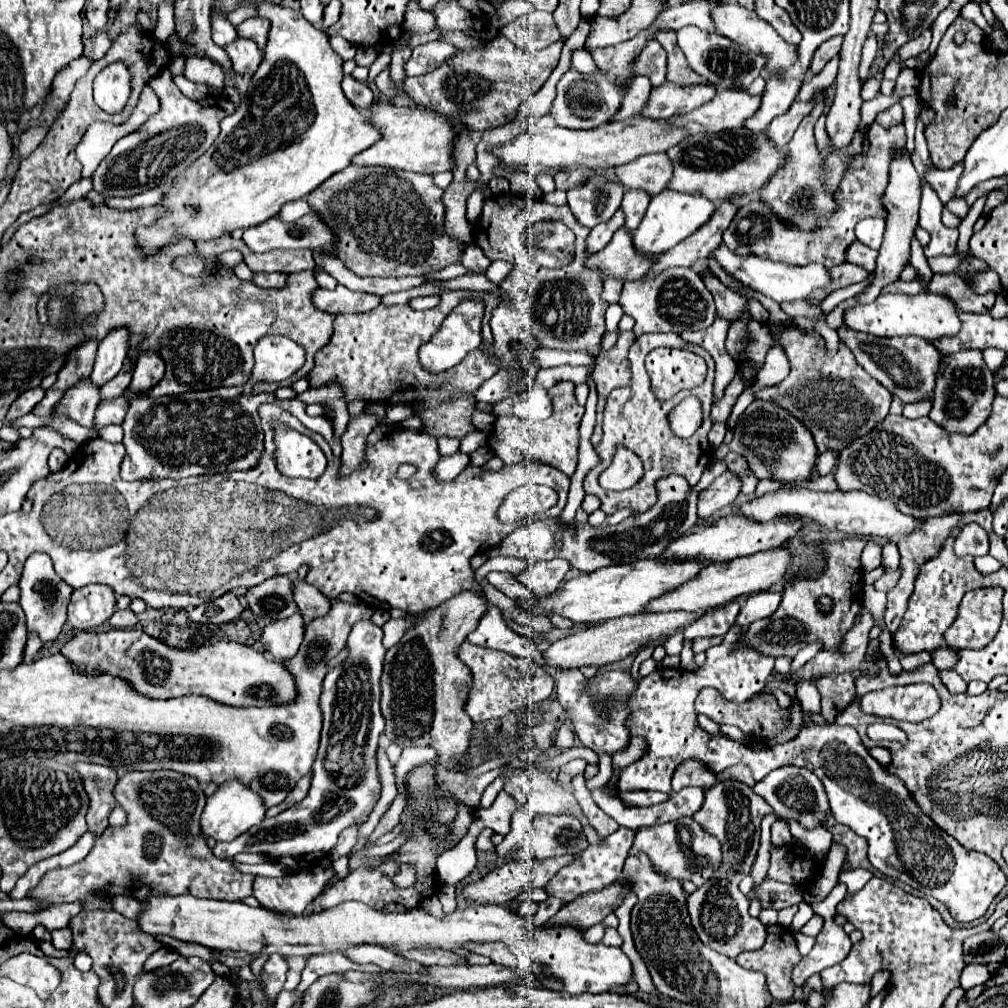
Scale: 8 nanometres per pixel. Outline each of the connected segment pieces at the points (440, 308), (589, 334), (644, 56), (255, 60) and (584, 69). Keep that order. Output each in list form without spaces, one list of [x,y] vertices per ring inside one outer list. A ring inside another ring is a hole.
[[[443,291],[439,295],[439,305],[429,311],[416,311],[409,305],[378,305],[375,309],[361,315],[337,315],[333,323],[331,341],[315,353],[315,367],[309,373],[309,387],[323,387],[327,383],[337,383],[343,387],[345,401],[363,399],[363,401],[381,401],[387,405],[409,403],[411,407],[419,407],[415,413],[423,427],[421,433],[427,433],[435,439],[453,437],[463,439],[475,425],[471,421],[475,409],[475,391],[481,387],[485,379],[489,379],[497,369],[495,361],[487,361],[483,353],[469,353],[459,365],[449,371],[429,373],[421,367],[417,351],[423,343],[427,343],[441,327],[445,315],[467,297],[477,297],[485,301],[485,317],[481,329],[481,347],[493,347],[491,333],[491,313],[499,305],[499,297],[493,293],[479,291]]]
[[[519,195],[485,199],[477,223],[483,225],[475,235],[475,243],[483,253],[491,261],[505,259],[513,263],[513,271],[507,275],[505,285],[501,285],[501,293],[513,301],[515,311],[531,315],[539,345],[599,355],[609,303],[601,299],[603,277],[599,277],[599,269],[587,269],[585,265],[587,257],[591,257],[587,253],[591,229],[579,225],[567,205],[555,207],[543,199],[525,201]],[[571,233],[575,235],[573,247]]]
[[[651,41],[643,47],[643,53],[639,53],[639,57],[635,57],[635,61],[631,61],[631,69],[635,69],[637,75],[647,75],[653,71],[655,77],[649,77],[653,87],[659,87],[665,83],[665,75],[667,75],[667,57],[665,57],[665,49],[657,43]]]
[[[237,39],[225,47],[235,75],[253,75],[263,63],[263,51],[251,39]]]
[[[575,53],[571,63],[573,63],[573,67],[577,67],[581,73],[587,73],[587,75],[595,73],[595,61],[593,61],[587,53]]]

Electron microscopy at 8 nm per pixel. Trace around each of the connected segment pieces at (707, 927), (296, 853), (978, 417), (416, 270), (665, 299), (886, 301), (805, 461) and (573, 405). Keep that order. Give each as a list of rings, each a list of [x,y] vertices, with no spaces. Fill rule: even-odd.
[[[727,779],[705,789],[703,807],[699,809],[699,813],[693,815],[695,821],[703,825],[703,829],[719,837],[723,845],[723,865],[703,887],[697,887],[697,891],[687,897],[691,923],[699,939],[707,947],[731,959],[735,959],[743,951],[759,949],[767,937],[765,925],[749,915],[749,899],[737,889],[737,885],[751,871],[751,865],[755,861],[761,833],[759,823],[767,813],[773,813],[773,809],[767,805],[767,801],[763,801],[763,797],[755,795],[749,785]]]
[[[359,621],[351,629],[347,639],[347,659],[341,661],[341,665],[329,669],[323,679],[319,705],[323,713],[323,731],[319,755],[313,763],[313,779],[307,797],[291,809],[283,811],[281,815],[265,819],[255,829],[243,833],[243,837],[237,837],[231,843],[215,843],[215,857],[231,859],[233,855],[243,851],[263,853],[271,861],[285,865],[289,871],[309,869],[315,865],[311,861],[321,859],[331,851],[331,847],[337,843],[337,835],[345,827],[353,825],[357,819],[367,819],[381,793],[375,751],[371,751],[371,739],[379,739],[385,727],[379,709],[379,677],[385,657],[385,647],[381,645],[381,639],[381,627],[369,621]],[[291,859],[297,859],[301,863],[291,863]]]
[[[959,351],[955,355],[943,355],[939,373],[935,375],[935,395],[933,409],[929,417],[947,431],[973,433],[991,413],[991,403],[995,399],[993,371],[983,363],[981,351]]]
[[[357,167],[335,173],[323,185],[307,195],[309,207],[335,235],[335,251],[339,259],[359,277],[405,277],[405,275],[431,275],[451,263],[459,263],[463,255],[463,241],[445,233],[445,205],[443,191],[433,183],[431,175],[411,171],[397,171],[387,167]]]
[[[691,267],[665,269],[663,273],[659,273],[659,277],[653,277],[651,281],[627,281],[623,285],[619,303],[623,311],[635,319],[633,333],[637,337],[643,333],[677,333],[685,329],[705,329],[713,323],[715,313],[709,309],[711,297],[701,297],[701,285],[703,281],[699,273],[695,273]]]
[[[921,291],[919,295],[879,295],[871,305],[855,305],[847,309],[843,323],[855,331],[865,331],[875,337],[917,335],[927,341],[935,341],[939,337],[953,337],[959,333],[959,307],[949,297],[931,291]]]
[[[755,399],[737,419],[735,437],[729,443],[729,449],[747,459],[749,469],[757,479],[773,479],[783,483],[809,479],[815,473],[819,457],[811,431],[799,419],[791,417],[787,409],[763,399]]]
[[[561,381],[549,388],[547,395],[553,403],[553,413],[549,419],[535,423],[535,421],[525,421],[515,415],[501,415],[497,417],[493,425],[493,433],[489,437],[489,447],[491,451],[505,463],[505,465],[515,465],[525,459],[533,461],[543,461],[551,467],[561,469],[569,477],[573,475],[577,467],[577,445],[579,445],[579,423],[585,413],[585,407],[581,407],[575,399],[575,385],[571,381]]]

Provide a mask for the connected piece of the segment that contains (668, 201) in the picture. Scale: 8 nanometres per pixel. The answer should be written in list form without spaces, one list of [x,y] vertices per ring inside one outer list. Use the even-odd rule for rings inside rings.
[[[663,189],[655,197],[651,197],[649,209],[641,221],[641,225],[633,231],[633,243],[641,253],[665,253],[673,245],[677,245],[683,237],[689,237],[695,229],[699,229],[715,211],[715,203],[707,201],[707,197],[699,197],[699,193],[679,193],[673,189]]]

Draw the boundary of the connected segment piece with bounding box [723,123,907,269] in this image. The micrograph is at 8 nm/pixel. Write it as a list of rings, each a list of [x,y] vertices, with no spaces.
[[[893,125],[889,129],[883,127],[869,127],[867,137],[865,137],[865,151],[861,155],[857,155],[853,161],[849,161],[849,169],[847,175],[843,177],[841,185],[839,185],[839,193],[837,193],[837,203],[839,209],[833,213],[831,219],[817,219],[817,227],[813,233],[803,233],[803,231],[791,231],[787,227],[783,227],[781,223],[777,223],[777,217],[769,211],[767,205],[763,205],[759,199],[749,199],[739,207],[739,213],[733,217],[731,225],[727,227],[727,231],[723,233],[723,243],[733,251],[739,253],[739,257],[763,257],[769,261],[781,261],[781,263],[789,263],[789,265],[807,265],[807,263],[821,263],[827,269],[841,265],[845,261],[845,249],[855,241],[855,225],[871,215],[885,215],[887,217],[887,209],[883,209],[883,193],[887,189],[887,173],[889,173],[889,165],[891,165],[891,151],[895,157],[895,151],[907,151],[907,135],[905,135],[905,125]]]

